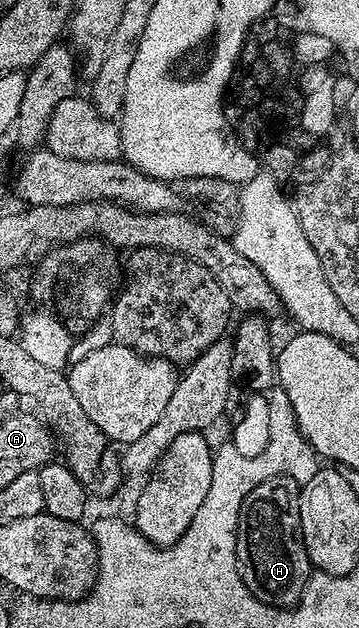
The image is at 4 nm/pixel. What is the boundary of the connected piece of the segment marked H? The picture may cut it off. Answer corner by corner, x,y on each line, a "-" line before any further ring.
272,477
252,489
239,511
237,570
255,599
265,605
296,605
311,572
301,534
301,490
289,477

